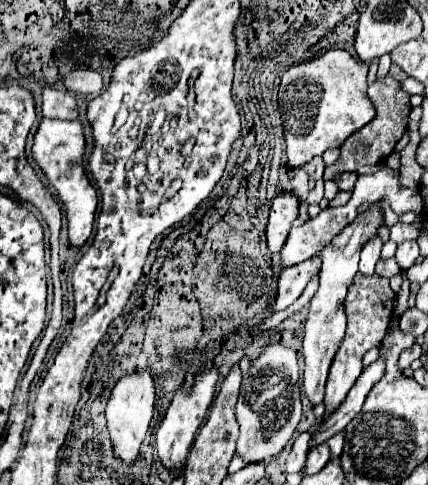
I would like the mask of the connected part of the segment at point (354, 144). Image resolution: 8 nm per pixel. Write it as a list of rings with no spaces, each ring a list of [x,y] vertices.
[[[391,74],[375,78],[375,82],[369,84],[369,98],[377,108],[377,116],[343,142],[337,162],[325,168],[323,180],[333,180],[333,176],[339,172],[355,172],[365,162],[365,156],[369,156],[369,164],[381,164],[395,150],[395,144],[401,140],[401,136],[407,132],[407,118],[411,112],[411,104],[409,94],[401,88],[399,80],[395,80]]]

